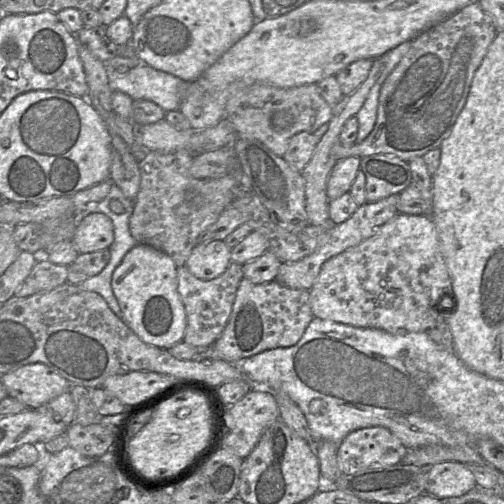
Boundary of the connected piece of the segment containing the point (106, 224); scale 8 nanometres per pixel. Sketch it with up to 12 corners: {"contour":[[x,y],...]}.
{"contour":[[103,213],[78,221],[72,243],[79,254],[108,249],[114,226]]}

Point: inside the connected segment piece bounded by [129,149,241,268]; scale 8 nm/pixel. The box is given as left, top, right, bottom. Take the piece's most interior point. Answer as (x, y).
(172, 209)

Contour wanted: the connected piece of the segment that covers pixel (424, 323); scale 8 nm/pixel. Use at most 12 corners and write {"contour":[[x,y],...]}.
{"contour":[[430,216],[328,259],[314,317],[389,333],[454,311]]}

